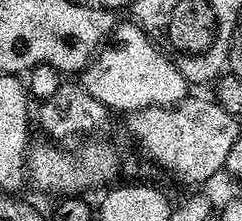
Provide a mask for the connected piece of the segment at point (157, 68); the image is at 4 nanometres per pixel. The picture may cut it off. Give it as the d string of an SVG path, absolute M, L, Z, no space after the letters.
M136 23L128 24L118 24L114 28L111 40L97 54L93 64L84 70L85 89L95 95L95 99L99 99L106 109L122 109L125 115L156 105L172 107L184 101L191 85L177 70L177 62L166 56L157 42L152 41Z

